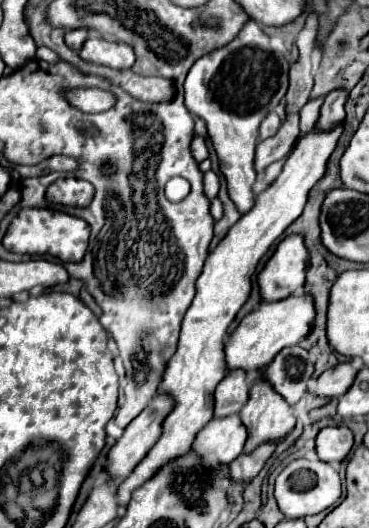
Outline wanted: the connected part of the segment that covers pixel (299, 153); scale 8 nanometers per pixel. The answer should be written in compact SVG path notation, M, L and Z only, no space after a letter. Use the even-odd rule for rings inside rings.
M342 126L338 128L332 128L328 132L310 132L308 136L300 138L290 154L290 158L286 160L284 168L282 168L282 174L278 176L278 180L274 184L270 184L254 202L254 208L250 212L246 212L226 234L226 238L210 252L210 256L206 258L206 264L204 264L204 270L202 274L198 276L196 280L196 296L182 320L182 330L180 330L180 342L178 342L178 350L176 354L172 356L172 360L168 362L168 368L166 368L166 374L164 374L164 380L158 388L158 392L168 392L174 400L176 400L176 406L174 410L168 414L168 418L164 420L164 434L160 436L160 440L154 444L154 448L144 456L144 460L134 468L134 472L118 486L118 504L120 506L126 506L128 500L130 500L130 494L134 488L142 486L144 480L152 478L154 472L158 472L162 468L162 464L170 462L172 458L176 456L182 456L186 454L190 448L192 448L192 442L194 442L194 436L208 424L210 418L214 418L214 388L216 384L226 376L226 360L224 360L224 340L228 336L228 326L230 322L236 318L238 310L244 306L244 302L248 300L250 296L250 276L254 274L260 258L268 252L268 248L280 238L280 234L288 228L288 224L292 224L292 220L302 214L304 210L304 204L306 204L306 198L308 198L308 192L310 188L318 182L318 178L324 176L324 168L326 168L326 162L330 158L330 154L334 152L336 148L336 142L342 134Z

